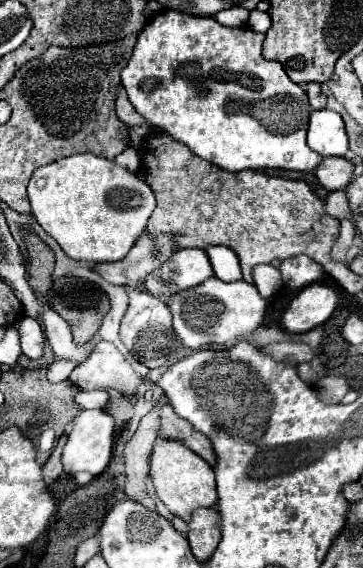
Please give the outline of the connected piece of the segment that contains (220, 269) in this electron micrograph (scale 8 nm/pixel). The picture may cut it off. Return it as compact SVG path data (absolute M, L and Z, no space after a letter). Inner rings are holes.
M216 245L216 247L208 247L206 253L208 253L208 259L212 263L214 275L218 279L222 279L222 281L238 281L238 279L242 279L238 257L236 257L236 253L232 249Z

